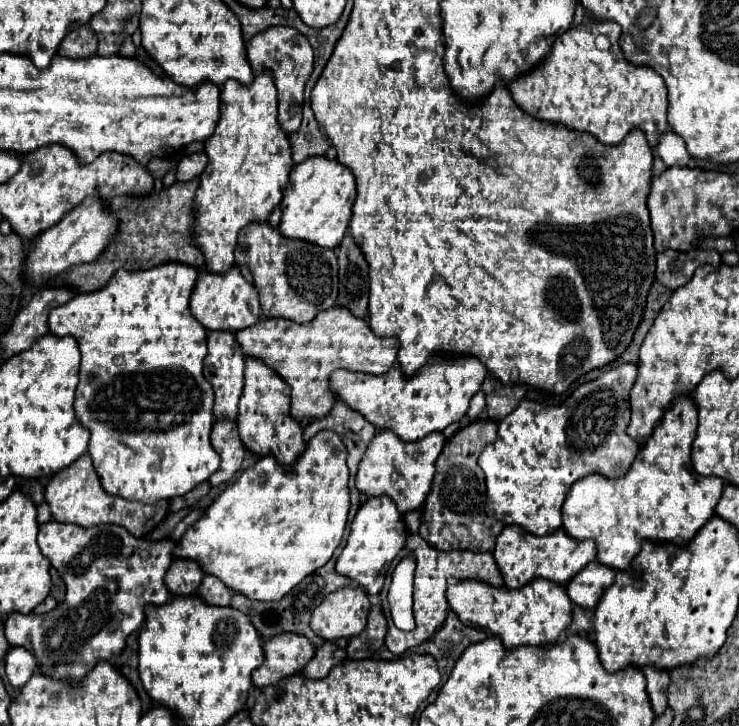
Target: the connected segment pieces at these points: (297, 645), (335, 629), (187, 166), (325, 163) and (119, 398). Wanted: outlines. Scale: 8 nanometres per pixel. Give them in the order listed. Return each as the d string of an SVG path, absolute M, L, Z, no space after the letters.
M283 633L263 643L265 661L253 671L253 685L267 687L283 677L299 673L315 655L315 647L305 635Z
M341 587L315 607L311 629L327 641L355 637L365 629L369 609L371 601L363 587Z
M203 151L187 155L181 159L181 163L177 167L177 179L179 181L191 181L203 173L205 165L207 165L207 155Z
M307 157L291 171L291 183L287 189L283 189L283 201L281 201L281 223L279 231L285 237L305 239L311 243L317 243L321 247L335 249L351 221L351 209L355 201L355 179L353 173L343 167L337 159L329 157Z
M163 263L147 271L117 269L111 281L93 293L79 293L67 305L49 313L53 335L71 335L79 343L81 373L75 395L75 413L91 431L89 455L103 489L129 501L157 503L185 495L219 469L219 453L211 445L213 387L203 377L207 329L191 315L189 295L197 269L183 263Z

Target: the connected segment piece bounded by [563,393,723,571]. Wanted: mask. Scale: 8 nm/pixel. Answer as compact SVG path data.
M691 393L679 395L667 407L663 419L653 429L651 437L643 443L639 455L631 463L629 471L621 477L603 477L591 473L571 485L569 495L563 503L563 529L573 539L593 539L597 543L597 559L613 569L631 569L631 559L641 551L641 539L651 541L673 541L687 543L713 515L723 491L723 479L709 475L703 477L691 467L691 443L695 441L695 419L697 407Z

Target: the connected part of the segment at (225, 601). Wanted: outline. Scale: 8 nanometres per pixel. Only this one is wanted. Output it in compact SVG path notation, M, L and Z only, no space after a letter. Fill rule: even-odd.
M205 575L201 587L197 589L197 595L203 597L211 605L229 605L235 593L229 587L225 587L223 583L219 583L219 579L215 575Z

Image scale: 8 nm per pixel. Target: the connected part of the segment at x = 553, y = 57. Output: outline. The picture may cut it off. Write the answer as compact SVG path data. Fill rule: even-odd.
M589 19L587 23L583 23L579 27L571 27L569 31L565 31L563 35L559 35L555 39L549 55L539 65L535 65L527 73L521 73L519 77L515 77L509 83L509 91L515 99L515 103L519 103L519 107L523 107L529 115L535 115L537 119L555 121L555 123L559 121L571 129L589 131L605 145L617 145L619 141L623 141L627 131L639 127L645 131L649 145L655 147L657 139L659 139L657 135L661 135L669 129L669 125L667 125L667 89L665 89L663 77L657 71L653 71L647 65L633 65L631 61L627 61L627 57L623 55L623 51L619 47L619 37L621 37L621 27L613 21L601 23L601 21ZM597 35L607 35L611 41L611 47L601 51L595 45Z

